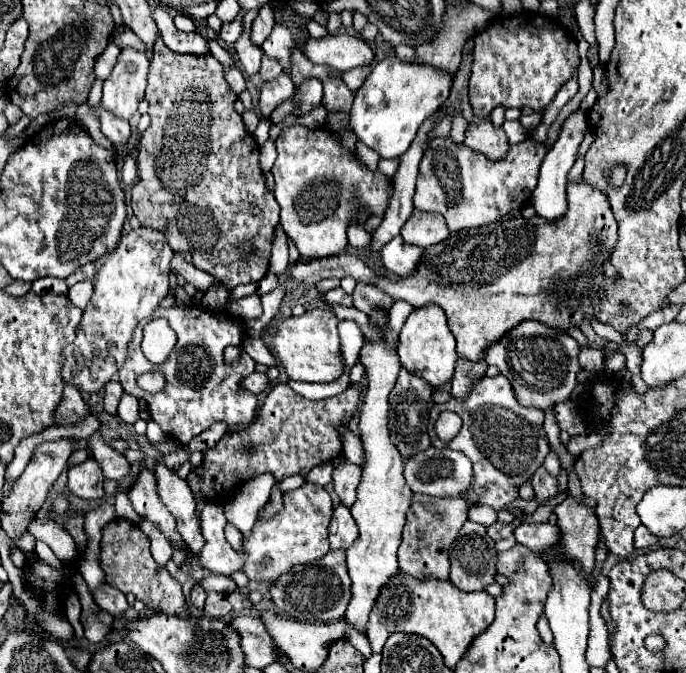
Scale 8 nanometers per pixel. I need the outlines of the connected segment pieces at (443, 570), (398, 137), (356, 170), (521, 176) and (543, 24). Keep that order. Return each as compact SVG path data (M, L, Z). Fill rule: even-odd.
M413 495L413 503L407 511L407 523L399 547L399 569L415 579L433 577L445 581L449 577L449 547L459 529L467 521L469 503L465 499L441 499L431 495Z
M395 55L377 63L371 75L355 93L351 109L351 129L359 141L377 151L383 159L395 159L407 151L417 127L433 115L449 97L451 77L421 63L401 63Z
M301 125L285 127L275 141L277 161L271 169L275 177L275 199L281 207L281 225L295 243L301 257L321 259L339 255L347 247L347 221L351 219L351 189L359 189L357 199L369 201L373 215L383 215L393 193L391 179L379 171L369 171L357 163L331 133Z
M435 137L421 159L413 203L419 211L441 213L449 231L493 223L529 201L543 157L545 145L533 145L531 139L510 146L503 159L489 161L469 147L453 143L449 137Z
M531 15L523 19L499 19L489 25L485 31L475 35L475 49L473 49L473 69L469 81L469 103L477 117L487 117L495 107L531 107L533 111L543 111L561 85L577 73L579 55L577 43L567 29L559 23L549 23L541 15Z

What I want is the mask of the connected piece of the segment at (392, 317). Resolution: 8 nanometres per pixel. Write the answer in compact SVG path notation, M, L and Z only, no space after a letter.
M395 301L391 311L389 311L389 325L387 325L387 345L391 349L397 347L397 337L399 337L399 331L405 323L405 319L409 317L409 313L413 311L413 305L405 303L405 301Z

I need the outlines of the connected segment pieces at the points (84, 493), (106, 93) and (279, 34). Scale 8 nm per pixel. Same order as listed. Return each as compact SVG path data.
M87 459L85 463L69 469L67 489L83 499L101 499L103 493L103 473L95 459Z
M123 49L117 65L103 83L101 107L129 121L145 95L149 75L149 59L143 51Z
M277 23L271 35L261 45L263 53L271 59L277 59L283 67L283 73L291 75L291 51L299 49L299 41L295 39L295 31L285 23Z

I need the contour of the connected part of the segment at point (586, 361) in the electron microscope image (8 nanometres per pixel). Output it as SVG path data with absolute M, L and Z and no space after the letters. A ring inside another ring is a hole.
M591 347L582 348L578 356L579 363L583 369L597 373L604 369L603 351Z

